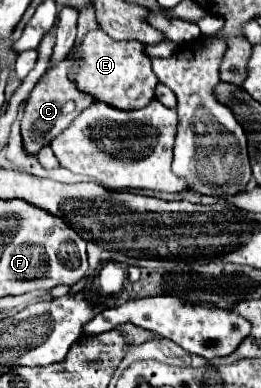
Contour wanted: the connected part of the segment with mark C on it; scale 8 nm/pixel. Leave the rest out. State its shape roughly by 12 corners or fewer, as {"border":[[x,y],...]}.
{"border":[[69,56],[27,98],[21,138],[39,154],[93,98],[67,78]]}

